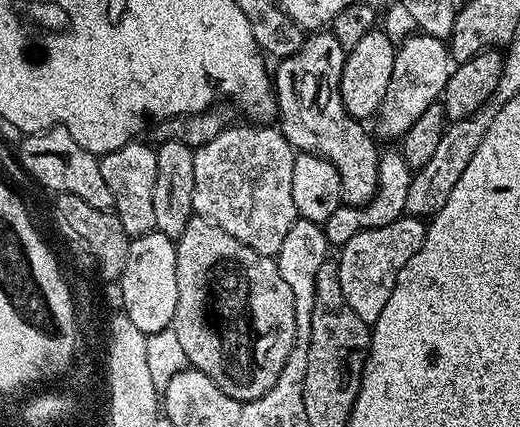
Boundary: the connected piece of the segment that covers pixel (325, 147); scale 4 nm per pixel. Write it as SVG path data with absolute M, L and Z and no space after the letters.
M315 31L310 34L304 40L301 48L296 51L293 55L282 58L278 62L279 65L274 66L273 69L273 88L275 91L275 103L277 106L277 128L282 133L283 138L291 144L291 148L298 151L299 153L316 153L319 157L325 158L329 163L333 163L333 167L337 171L339 176L339 193L341 194L342 200L348 205L364 205L373 197L377 189L377 167L379 166L379 159L381 156L381 149L375 146L375 141L362 129L360 122L356 118L350 117L345 111L345 103L341 99L341 71L345 67L345 59L347 58L348 50L341 47L341 43L337 43L335 36L329 31Z

